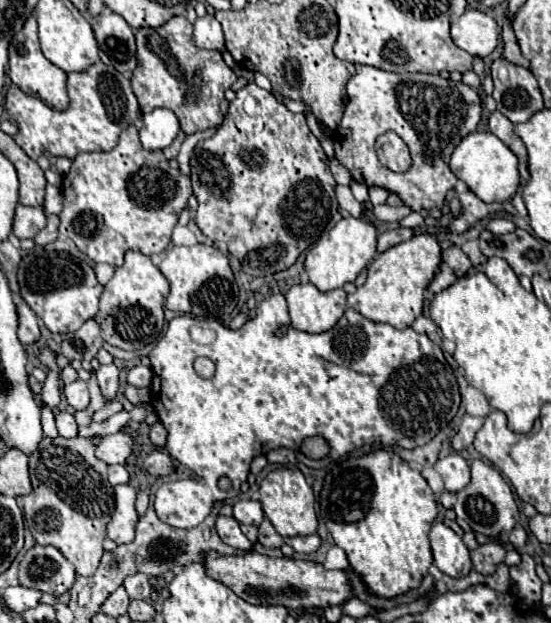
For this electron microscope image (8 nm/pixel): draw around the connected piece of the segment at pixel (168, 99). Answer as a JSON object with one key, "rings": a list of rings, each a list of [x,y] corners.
{"rings":[[[173,16],[159,28],[135,30],[137,68],[131,78],[141,112],[149,114],[153,108],[169,108],[179,118],[181,132],[187,136],[221,124],[219,102],[223,100],[223,92],[237,80],[237,74],[223,62],[221,52],[197,48],[191,34],[193,24],[185,16]]]}

